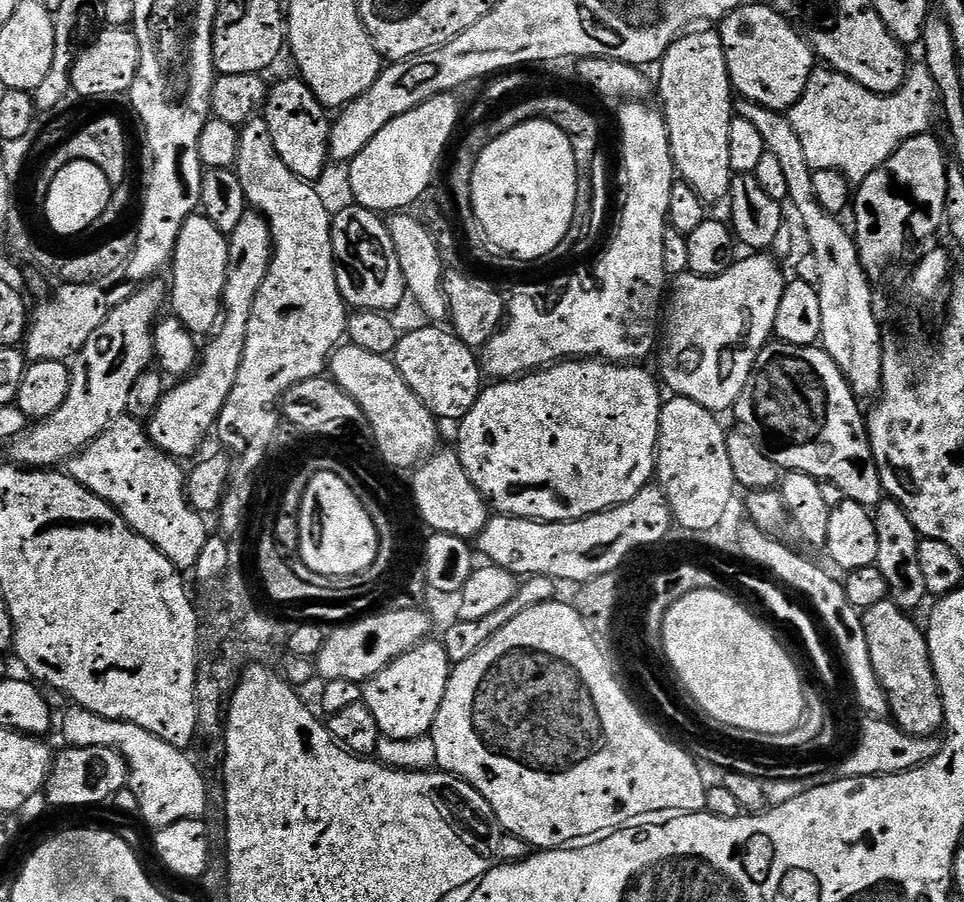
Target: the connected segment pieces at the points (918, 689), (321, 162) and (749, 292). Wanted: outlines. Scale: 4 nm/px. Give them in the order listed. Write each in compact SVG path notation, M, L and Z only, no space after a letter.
M890 598L878 602L878 606L870 606L862 615L866 642L870 646L870 662L874 662L874 674L878 674L878 682L882 682L888 696L891 719L906 734L935 737L935 732L945 727L944 703L932 669L925 629L921 625L919 628L908 617L911 615Z
M299 78L280 80L276 85L273 83L262 105L262 119L266 126L270 126L270 139L274 141L274 150L278 150L278 158L282 158L298 178L316 182L324 167L330 164L328 147L333 121L329 109L318 102L310 86Z
M748 254L745 260L744 257L737 259L730 270L720 276L685 274L671 281L666 323L662 328L662 343L658 348L658 376L663 387L667 391L669 388L669 393L690 398L698 402L698 406L717 414L723 414L727 408L728 411L735 409L758 354L774 336L774 318L778 318L778 302L782 302L786 283L786 275L775 262L768 254Z

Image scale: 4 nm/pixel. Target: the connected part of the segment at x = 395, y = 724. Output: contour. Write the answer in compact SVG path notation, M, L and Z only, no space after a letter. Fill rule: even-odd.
M429 638L396 660L391 660L363 685L363 704L374 714L381 733L390 738L418 738L429 735L446 694L450 665L443 643Z

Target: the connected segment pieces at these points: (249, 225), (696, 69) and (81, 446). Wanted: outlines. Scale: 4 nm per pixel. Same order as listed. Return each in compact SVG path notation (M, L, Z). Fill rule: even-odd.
M255 210L244 212L242 222L238 222L238 226L234 226L234 230L228 236L228 249L230 250L230 262L226 274L222 323L217 327L211 339L207 341L209 344L205 348L203 345L202 355L199 357L192 374L179 382L173 383L176 385L173 388L171 385L165 391L158 410L146 424L148 437L150 437L153 444L173 458L192 456L203 446L208 431L211 433L216 427L216 419L220 417L220 411L226 402L226 398L230 398L230 390L234 390L234 378L238 378L238 370L242 366L242 354L246 346L250 310L254 310L254 298L258 298L258 290L262 290L262 282L266 282L266 274L270 270L270 262L272 261L272 231L267 218Z
M692 30L673 42L659 61L659 103L672 147L677 173L698 190L705 205L727 201L732 185L730 166L730 126L734 119L734 89L728 76L726 54L719 31Z
M157 278L148 281L147 284L137 287L129 295L126 302L122 302L117 308L109 312L106 322L86 338L79 352L75 353L70 364L72 377L70 378L70 394L66 394L66 402L54 414L50 414L45 420L35 421L27 430L20 433L11 441L11 459L21 466L27 466L32 470L52 470L63 465L72 457L84 451L90 442L94 442L113 422L120 419L128 411L130 402L130 390L134 382L143 372L149 371L154 364L153 353L153 329L161 315L160 307L166 304L166 284L163 279Z

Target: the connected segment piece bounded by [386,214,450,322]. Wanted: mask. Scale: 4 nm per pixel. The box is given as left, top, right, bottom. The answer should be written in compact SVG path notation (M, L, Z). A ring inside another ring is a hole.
M392 214L387 217L388 233L394 242L394 254L398 254L398 266L402 266L404 286L409 297L416 299L416 304L429 316L429 321L444 322L449 319L448 299L444 289L446 265L440 258L432 232L424 221L412 214Z

